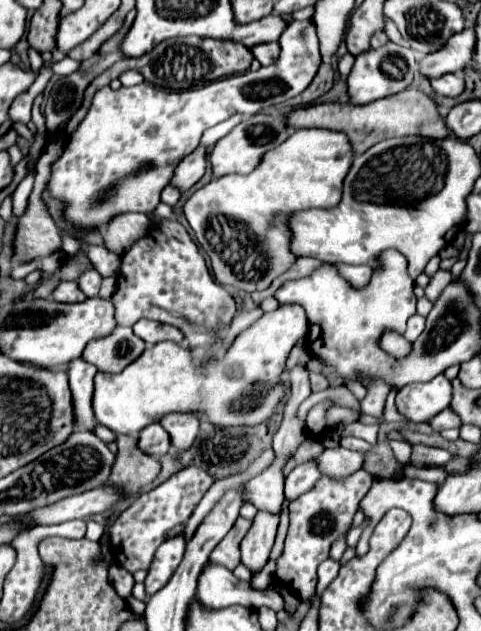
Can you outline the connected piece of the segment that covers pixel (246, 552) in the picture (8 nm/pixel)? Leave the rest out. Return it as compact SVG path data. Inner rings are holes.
M268 512L256 514L252 528L248 530L248 534L240 544L242 564L250 568L250 572L258 572L266 566L270 548L274 544L276 528L278 528L278 518L274 514L268 514Z

